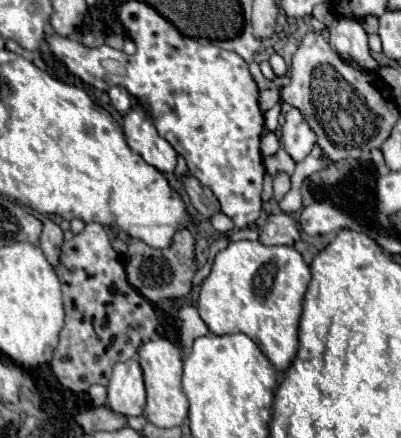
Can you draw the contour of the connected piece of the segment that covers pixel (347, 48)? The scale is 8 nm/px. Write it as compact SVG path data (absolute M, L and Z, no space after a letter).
M336 16L332 26L328 28L330 46L348 62L360 66L366 72L376 72L378 64L370 56L370 48L366 44L366 32L360 20L352 20L348 16Z

